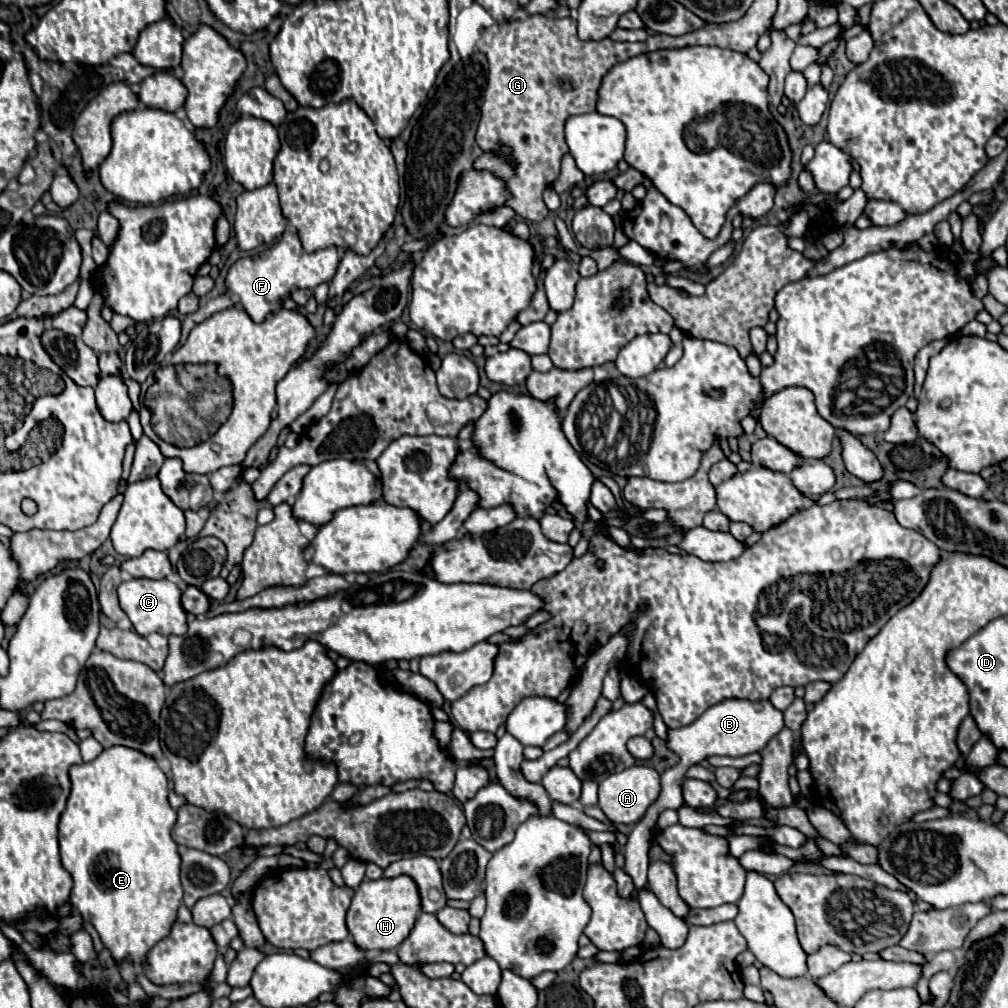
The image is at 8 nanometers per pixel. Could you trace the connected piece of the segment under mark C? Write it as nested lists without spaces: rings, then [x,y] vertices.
[[[132,578],[118,586],[120,606],[134,624],[134,630],[140,636],[148,636],[150,632],[158,632],[162,636],[182,636],[188,630],[188,612],[184,612],[180,602],[180,588],[170,580],[148,580],[148,578]]]

